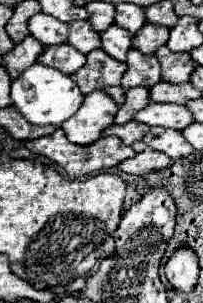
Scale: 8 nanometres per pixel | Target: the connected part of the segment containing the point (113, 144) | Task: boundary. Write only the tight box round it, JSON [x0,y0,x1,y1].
[24,129,134,177]

